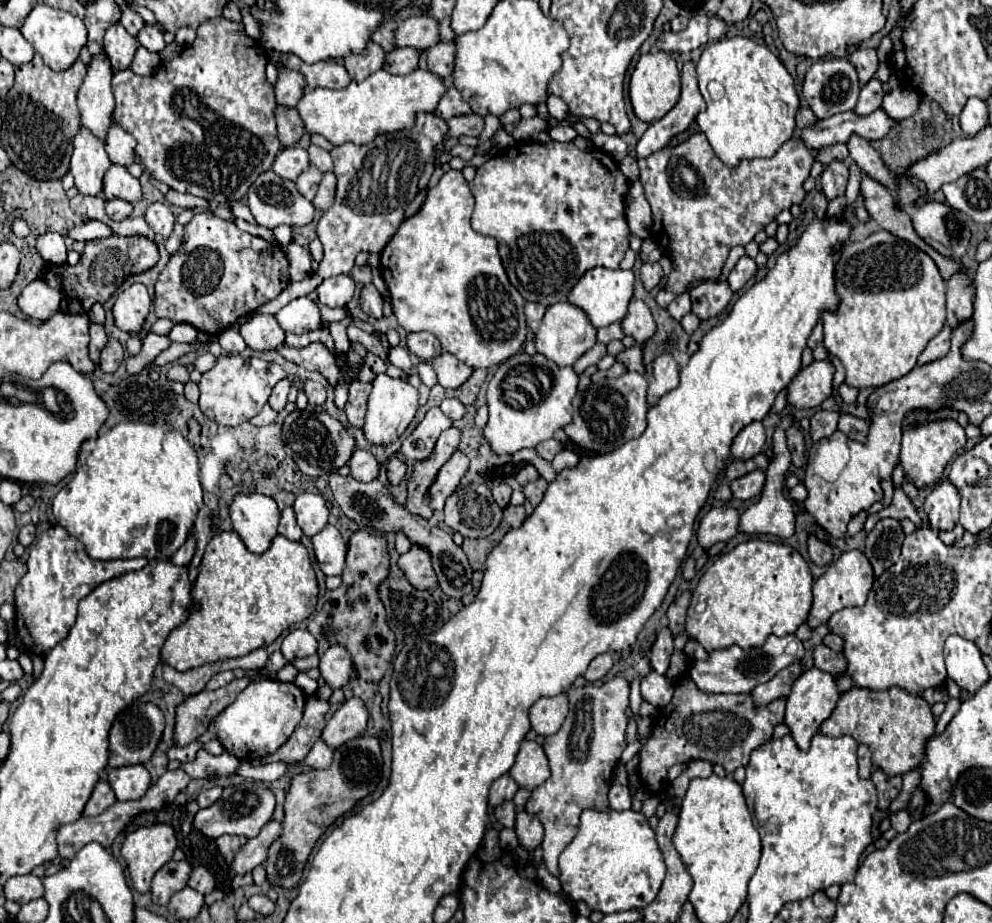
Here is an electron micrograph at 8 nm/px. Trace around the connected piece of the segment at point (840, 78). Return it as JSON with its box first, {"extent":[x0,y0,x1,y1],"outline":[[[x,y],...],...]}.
{"extent":[804,59,860,119],"outline":[[[848,59],[816,61],[808,69],[806,79],[804,79],[804,97],[818,119],[826,119],[826,117],[832,117],[832,115],[842,113],[842,111],[852,111],[856,107],[858,93],[860,93],[858,73]]]}

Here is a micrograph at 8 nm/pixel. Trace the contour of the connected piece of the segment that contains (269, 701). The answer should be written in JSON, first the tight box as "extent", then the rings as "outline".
{"extent":[216,679,306,761],"outline":[[[274,679],[250,681],[236,701],[216,717],[216,735],[228,753],[242,761],[258,761],[288,741],[288,735],[292,735],[302,719],[304,705],[306,695],[294,683],[282,683]]]}

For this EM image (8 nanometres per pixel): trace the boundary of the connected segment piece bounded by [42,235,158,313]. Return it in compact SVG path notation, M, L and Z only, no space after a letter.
M134 235L134 237L106 237L106 239L94 239L88 241L80 261L76 265L46 265L42 271L42 279L58 289L64 297L62 297L62 311L66 313L88 313L90 307L94 303L104 305L110 295L124 283L124 279L128 279L130 275L138 275L150 267L154 267L158 261L158 247L154 241L142 237L142 235Z

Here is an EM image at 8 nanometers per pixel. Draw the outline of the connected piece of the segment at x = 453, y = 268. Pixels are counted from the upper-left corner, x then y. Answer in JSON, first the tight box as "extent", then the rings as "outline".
{"extent":[380,169,526,369],"outline":[[[450,169],[434,189],[428,189],[420,211],[402,221],[396,235],[380,255],[380,273],[388,281],[392,311],[406,331],[428,331],[438,337],[442,349],[456,355],[472,369],[494,367],[518,353],[526,339],[524,297],[512,287],[498,255],[498,241],[476,233],[470,227],[474,197],[462,171]]]}

